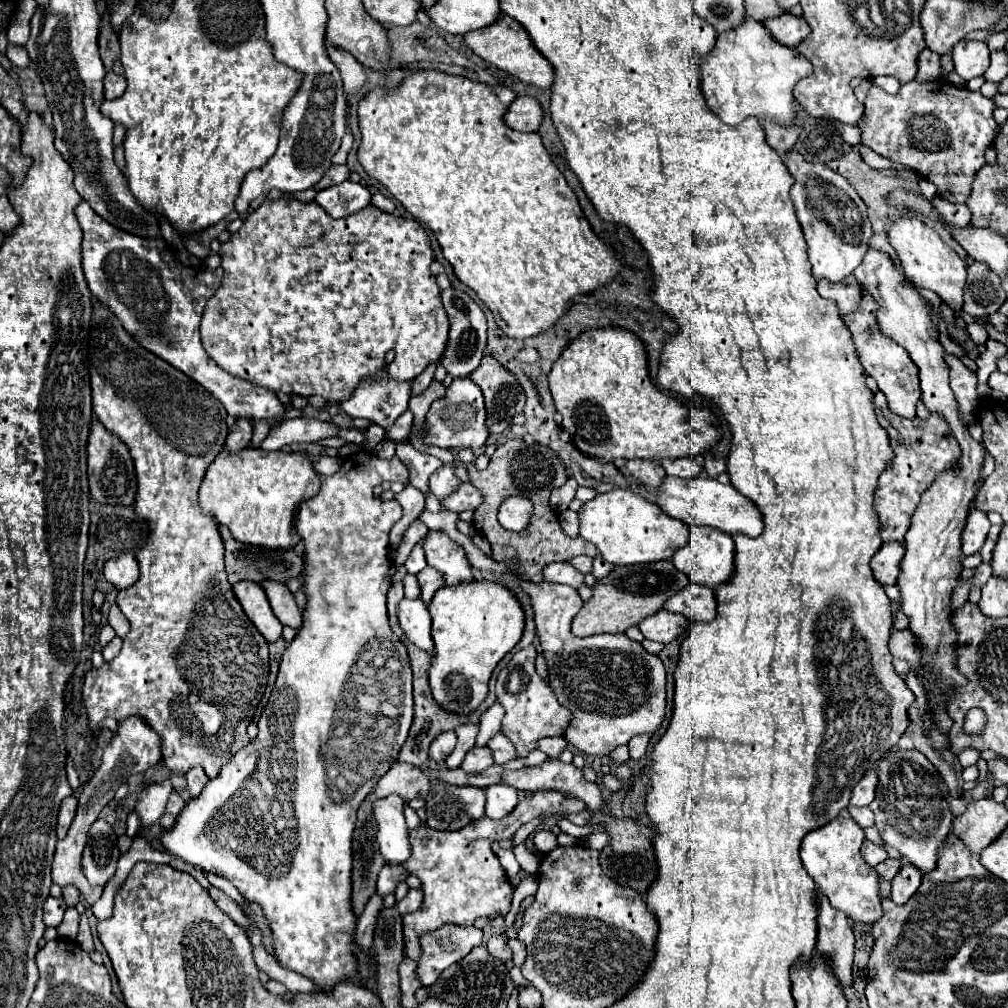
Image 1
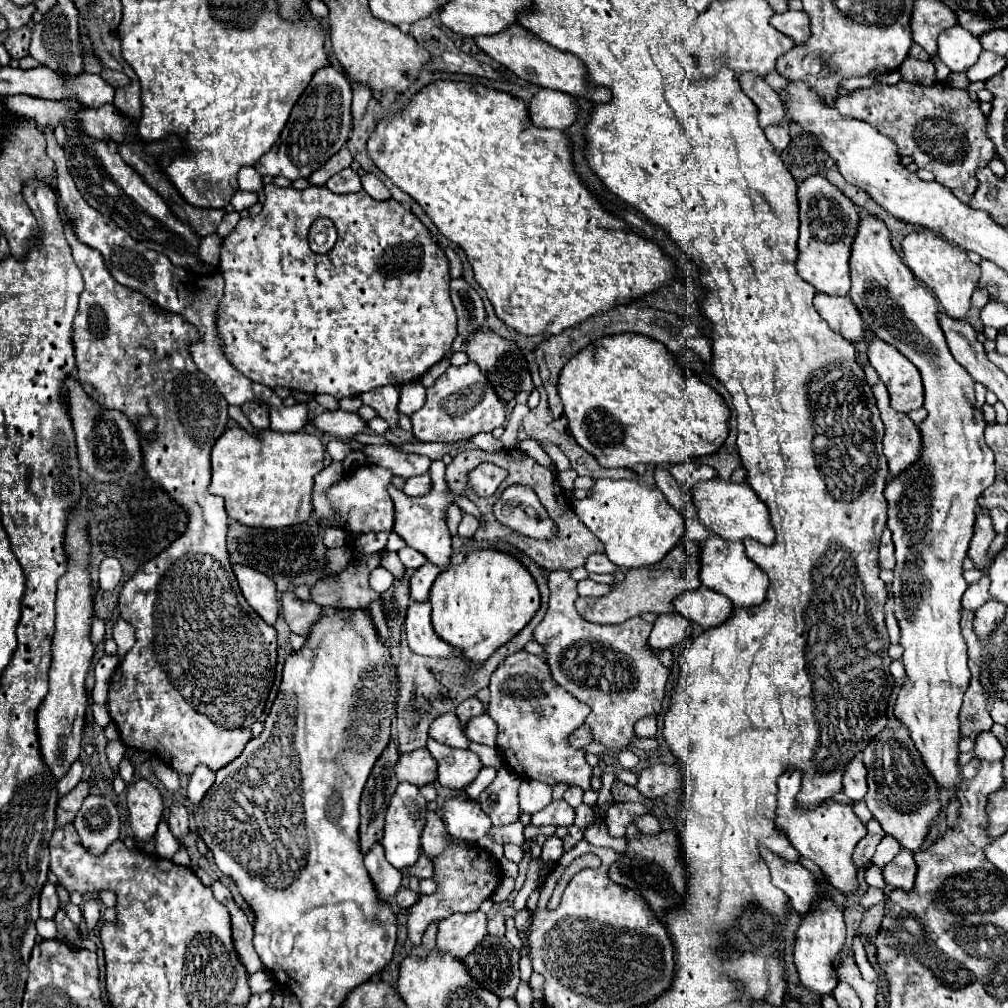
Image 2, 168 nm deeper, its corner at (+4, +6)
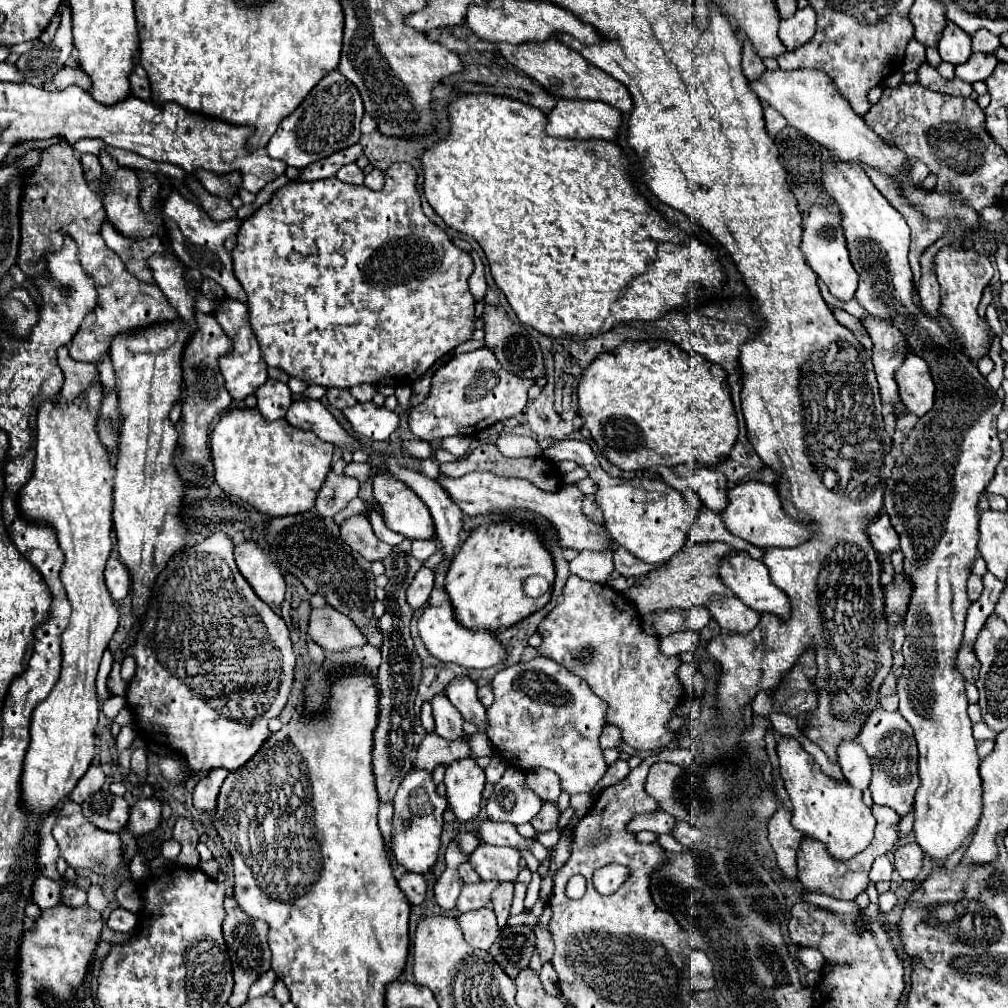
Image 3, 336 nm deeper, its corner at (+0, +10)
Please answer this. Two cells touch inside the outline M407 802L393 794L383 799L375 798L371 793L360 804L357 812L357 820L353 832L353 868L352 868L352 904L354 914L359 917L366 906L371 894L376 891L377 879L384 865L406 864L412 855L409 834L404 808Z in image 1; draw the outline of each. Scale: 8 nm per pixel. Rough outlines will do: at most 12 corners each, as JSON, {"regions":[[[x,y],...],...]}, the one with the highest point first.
{"regions":[[[375,794],[353,832],[352,904],[359,917],[386,864],[377,841]],[[393,794],[373,801],[386,864],[412,855],[404,808]]]}

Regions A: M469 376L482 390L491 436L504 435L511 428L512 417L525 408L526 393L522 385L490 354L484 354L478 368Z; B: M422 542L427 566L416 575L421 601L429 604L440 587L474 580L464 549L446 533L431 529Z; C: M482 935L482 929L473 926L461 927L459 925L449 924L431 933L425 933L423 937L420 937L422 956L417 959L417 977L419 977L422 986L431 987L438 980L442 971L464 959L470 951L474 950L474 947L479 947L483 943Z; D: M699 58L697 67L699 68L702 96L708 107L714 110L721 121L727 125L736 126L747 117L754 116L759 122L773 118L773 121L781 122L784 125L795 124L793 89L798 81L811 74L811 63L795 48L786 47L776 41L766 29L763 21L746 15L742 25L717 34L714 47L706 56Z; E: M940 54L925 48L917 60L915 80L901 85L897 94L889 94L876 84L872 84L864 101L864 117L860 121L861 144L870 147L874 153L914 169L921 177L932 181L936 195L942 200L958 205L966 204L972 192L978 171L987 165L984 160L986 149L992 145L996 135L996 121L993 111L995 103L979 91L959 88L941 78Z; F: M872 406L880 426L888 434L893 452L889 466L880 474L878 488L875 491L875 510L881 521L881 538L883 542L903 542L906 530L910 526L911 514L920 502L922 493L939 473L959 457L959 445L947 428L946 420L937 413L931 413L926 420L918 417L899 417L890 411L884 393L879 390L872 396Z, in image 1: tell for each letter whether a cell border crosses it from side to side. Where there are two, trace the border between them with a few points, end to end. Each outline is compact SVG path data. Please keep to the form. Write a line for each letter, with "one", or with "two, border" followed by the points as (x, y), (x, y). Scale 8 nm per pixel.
A: one
B: two, border (427, 566), (432, 566), (441, 574), (445, 585)
C: one
D: one
E: two, border (942, 79), (929, 81), (914, 80)
F: one

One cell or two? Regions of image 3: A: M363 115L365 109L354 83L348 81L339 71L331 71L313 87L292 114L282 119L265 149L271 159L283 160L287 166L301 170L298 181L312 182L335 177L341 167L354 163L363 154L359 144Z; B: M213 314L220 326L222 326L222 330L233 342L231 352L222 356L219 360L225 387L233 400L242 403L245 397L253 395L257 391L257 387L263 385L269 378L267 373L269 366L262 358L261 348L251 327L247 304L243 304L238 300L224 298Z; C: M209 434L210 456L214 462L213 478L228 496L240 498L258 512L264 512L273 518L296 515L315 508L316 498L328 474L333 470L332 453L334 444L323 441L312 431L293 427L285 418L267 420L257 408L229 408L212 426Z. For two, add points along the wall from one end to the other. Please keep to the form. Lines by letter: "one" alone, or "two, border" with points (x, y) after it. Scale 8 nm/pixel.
A: two, border (358, 143), (356, 142), (344, 149), (337, 150), (327, 157), (319, 158), (300, 169)
B: one
C: one

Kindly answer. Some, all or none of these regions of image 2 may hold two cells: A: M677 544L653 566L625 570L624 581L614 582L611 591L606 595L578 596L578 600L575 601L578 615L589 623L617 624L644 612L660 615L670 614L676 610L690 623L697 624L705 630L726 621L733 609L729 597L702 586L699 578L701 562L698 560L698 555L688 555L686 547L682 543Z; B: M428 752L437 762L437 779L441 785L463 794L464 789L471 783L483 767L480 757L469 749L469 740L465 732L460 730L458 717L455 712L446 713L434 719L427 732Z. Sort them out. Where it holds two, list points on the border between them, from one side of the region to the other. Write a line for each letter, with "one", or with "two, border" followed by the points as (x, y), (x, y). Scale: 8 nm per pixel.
A: two, border (701, 586), (697, 589), (681, 592), (672, 601), (674, 610)
B: two, border (428, 737), (448, 746), (468, 748)

